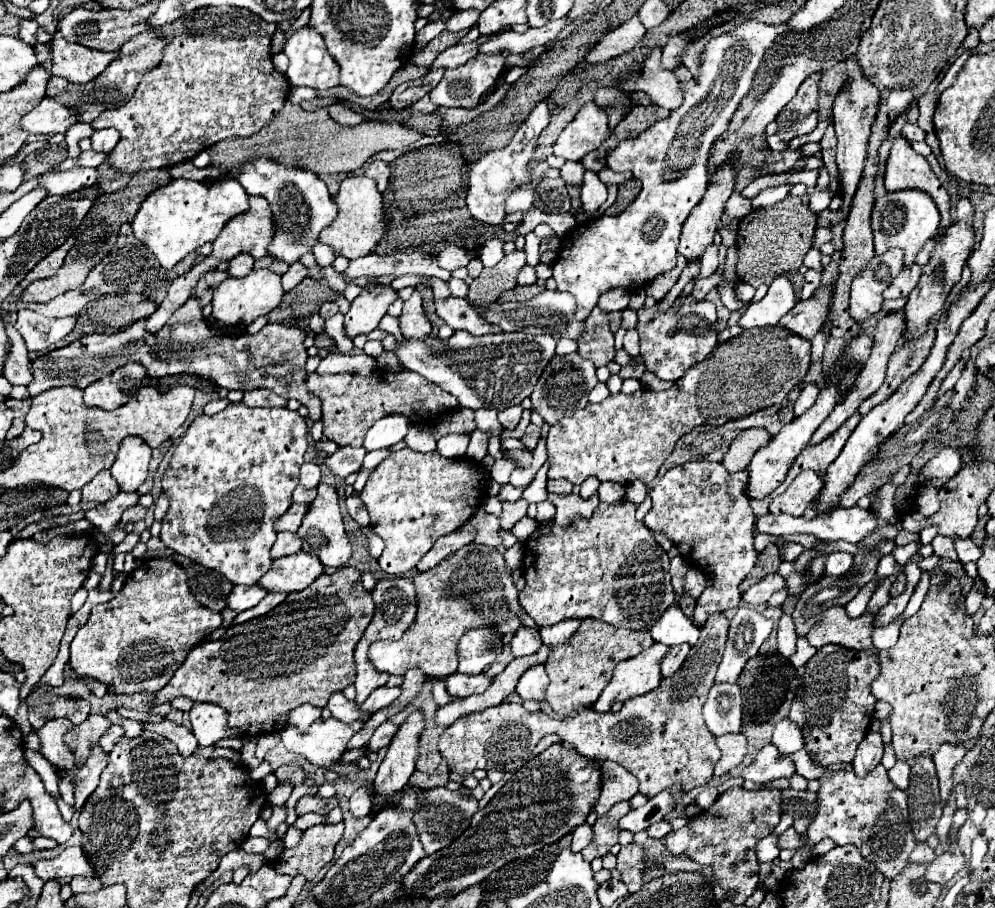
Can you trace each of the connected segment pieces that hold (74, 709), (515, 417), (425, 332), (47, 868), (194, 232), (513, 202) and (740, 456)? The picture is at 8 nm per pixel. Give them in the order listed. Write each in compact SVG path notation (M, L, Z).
M56 696L54 702L46 702L44 706L38 706L34 708L34 712L30 712L30 724L34 730L38 730L44 726L44 722L58 716L72 720L72 724L82 724L88 718L88 712L90 712L90 704L86 700Z
M512 406L512 408L506 408L498 414L498 420L502 424L502 428L508 428L508 430L514 430L522 418L522 412L524 408L522 406Z
M418 292L412 294L410 300L404 302L404 310L400 316L399 327L405 338L418 338L423 340L432 332L432 325L428 322L422 310L422 298Z
M72 846L66 848L60 856L52 860L40 860L34 864L34 872L38 878L54 880L54 878L64 878L64 876L92 876L96 874L96 868L88 864L88 856L84 856L82 846Z
M180 178L150 192L131 227L134 236L156 254L160 264L166 270L172 270L174 264L178 264L186 254L194 252L206 242L214 242L224 224L234 216L244 214L248 208L248 194L244 194L244 188L234 178L222 178L212 184Z
M532 182L532 184L528 184L528 186L522 186L522 188L518 188L516 192L512 192L510 198L506 200L506 204L508 204L508 206L506 206L506 212L508 212L508 214L518 212L518 210L526 212L526 210L534 208L534 190L536 190L536 182Z
M748 428L744 430L730 446L728 454L724 456L722 464L728 472L740 472L746 470L746 466L750 464L752 456L764 446L768 444L772 436L768 432L764 432L764 428Z

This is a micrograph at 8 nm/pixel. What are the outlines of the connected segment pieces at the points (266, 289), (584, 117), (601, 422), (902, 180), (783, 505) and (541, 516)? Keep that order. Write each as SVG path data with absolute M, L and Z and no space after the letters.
M268 268L252 270L248 276L228 278L216 288L212 300L212 318L220 324L252 324L258 316L266 316L270 310L274 310L282 302L282 296L284 288L280 274L274 274Z
M586 104L576 118L564 128L554 144L554 156L566 160L582 160L592 148L600 146L608 138L606 112L596 104Z
M778 326L744 330L744 334L720 344L716 352L712 352L704 362L692 366L672 388L664 392L640 388L634 394L624 394L624 392L610 394L604 402L588 404L586 408L576 410L572 416L558 420L548 432L548 460L552 460L548 478L550 480L566 478L572 484L582 484L588 476L594 476L600 482L610 480L622 486L634 480L640 480L644 484L652 482L664 460L672 454L676 442L692 428L702 424L724 424L726 420L748 416L760 408L760 394L770 394L772 360L774 360L770 356L774 354L770 346L774 346L774 340L804 340L804 338L798 338Z
M896 138L888 164L886 164L886 176L884 186L888 192L896 190L922 190L926 192L934 204L938 206L942 214L942 234L952 224L950 218L950 196L946 188L940 184L936 174L932 172L928 160L920 154L916 154L906 138Z
M804 470L796 476L796 480L782 496L774 498L774 502L770 504L770 512L802 516L806 506L820 494L822 486L824 486L824 480L814 470Z
M540 502L540 504L538 504L538 516L536 516L536 520L538 520L540 524L552 522L554 516L556 516L556 506L552 506L550 502Z

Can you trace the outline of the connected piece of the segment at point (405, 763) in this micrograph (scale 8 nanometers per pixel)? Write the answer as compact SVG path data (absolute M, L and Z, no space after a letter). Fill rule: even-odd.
M422 712L410 714L408 720L398 728L374 780L376 796L372 808L380 810L388 796L404 790L404 786L408 784L412 772L416 770L414 766L418 758L418 738L422 728L424 728Z

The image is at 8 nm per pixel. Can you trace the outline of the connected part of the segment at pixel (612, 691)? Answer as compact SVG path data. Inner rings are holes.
M654 644L634 658L620 662L614 670L612 682L604 688L598 702L592 706L596 712L608 712L614 702L626 702L630 698L652 692L660 686L660 660L670 652L666 644Z

